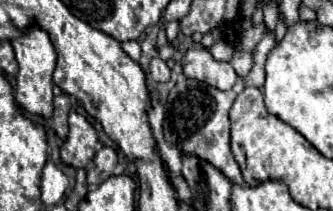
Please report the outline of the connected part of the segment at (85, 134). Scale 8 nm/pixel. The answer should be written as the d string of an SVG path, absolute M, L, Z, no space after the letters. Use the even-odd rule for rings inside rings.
M72 111L70 113L70 133L66 143L60 149L62 161L72 167L86 167L96 153L96 143L98 143L98 133L94 125L80 113Z

